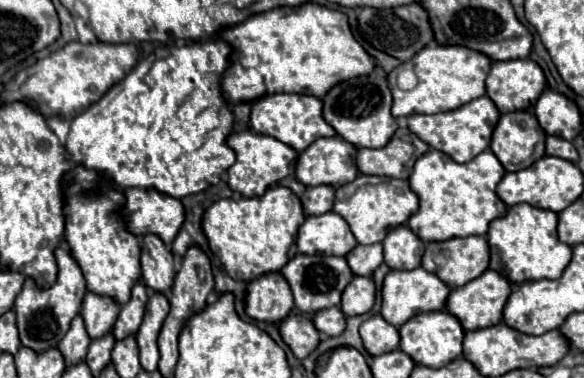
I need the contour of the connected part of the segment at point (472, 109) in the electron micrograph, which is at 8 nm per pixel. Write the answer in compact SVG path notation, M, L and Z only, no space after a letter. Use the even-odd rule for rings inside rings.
M480 96L450 112L440 112L432 116L412 114L408 116L408 128L434 150L448 154L454 162L470 162L474 156L478 156L490 146L490 136L498 118L500 112L496 110L496 104L488 96Z

